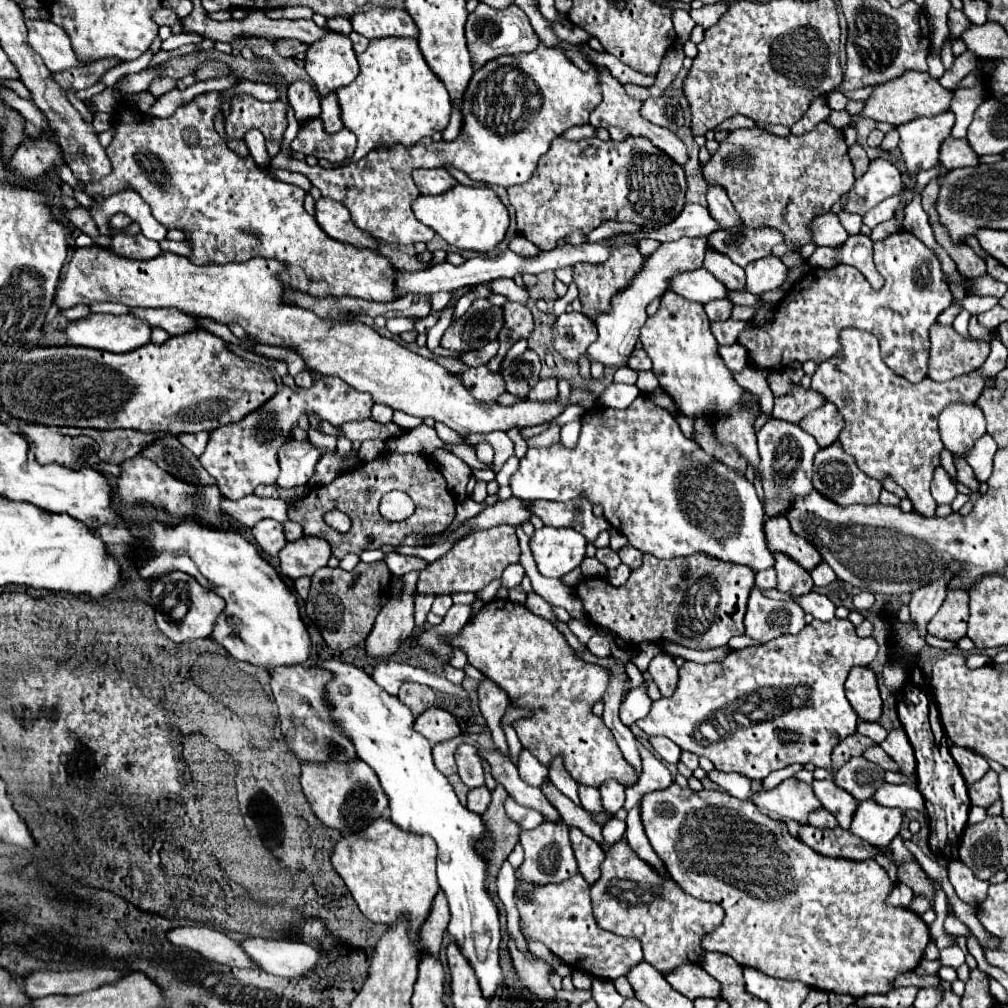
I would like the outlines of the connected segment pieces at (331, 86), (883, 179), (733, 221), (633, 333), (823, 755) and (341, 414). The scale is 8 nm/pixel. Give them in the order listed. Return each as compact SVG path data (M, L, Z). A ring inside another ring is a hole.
M329 31L327 39L313 43L305 57L305 71L315 81L321 97L349 85L359 75L359 65L349 37Z
M875 159L867 173L855 181L853 191L847 193L845 211L865 215L869 209L879 205L883 199L897 195L901 191L901 173L887 159Z
M709 187L707 201L709 201L707 209L709 209L711 217L719 223L719 229L731 229L733 225L743 225L741 217L733 209L733 205L731 205L727 193L723 191L723 187Z
M695 237L695 239L677 239L671 243L661 243L659 249L647 257L645 269L639 271L639 275L631 281L631 287L623 289L619 295L615 295L615 299L611 301L611 313L603 313L597 315L595 325L599 329L599 339L587 349L589 359L595 359L603 365L623 365L637 339L639 339L639 331L647 319L645 307L655 299L661 297L667 291L667 281L669 275L675 275L675 271L693 271L697 267L703 265L705 259L705 249L707 249L707 237Z
M831 619L829 623L823 623L823 621L811 621L811 625L807 625L803 631L799 631L797 635L781 635L777 639L773 639L771 643L765 643L761 647L747 647L747 649L741 649L741 651L731 651L725 661L719 661L719 663L709 663L709 665L699 665L699 663L689 663L685 661L685 665L679 669L679 685L677 685L677 691L671 699L667 697L661 697L657 701L653 701L651 705L651 711L647 713L645 719L639 719L637 727L641 731L645 731L647 735L663 735L663 737L669 737L673 743L677 743L683 751L691 751L695 755L705 755L717 771L723 771L723 773L739 773L739 775L745 775L747 779L759 779L763 781L771 771L777 771L777 769L783 769L787 765L793 765L793 763L799 763L799 765L805 765L805 763L813 763L815 767L823 767L827 771L831 771L831 751L833 747L845 739L847 735L855 733L857 731L857 723L859 723L859 715L853 711L853 707L849 705L847 697L845 697L845 679L847 679L847 671L855 665L869 665L877 655L877 643L873 637L865 637L865 639L859 639L855 635L855 627L849 619ZM703 725L709 725L711 733L705 731L703 733Z
M323 377L309 389L299 387L297 391L291 391L289 387L283 387L273 399L259 407L259 411L253 411L243 421L215 429L211 433L211 443L207 443L207 451L199 457L199 461L209 471L209 475L217 479L219 491L227 499L241 499L245 495L251 495L257 485L273 485L277 481L277 451L291 439L291 427L297 423L301 413L317 413L321 419L337 427L347 421L369 419L371 407L371 395L359 393L335 377Z

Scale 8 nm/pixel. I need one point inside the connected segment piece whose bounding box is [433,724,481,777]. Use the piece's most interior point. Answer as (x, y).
(442, 752)

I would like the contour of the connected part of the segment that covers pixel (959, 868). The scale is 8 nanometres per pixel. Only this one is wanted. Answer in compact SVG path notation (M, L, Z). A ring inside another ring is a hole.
M957 859L947 861L947 877L961 901L975 907L975 903L981 903L985 899L989 881L977 881L971 875L971 869L965 867L961 861Z

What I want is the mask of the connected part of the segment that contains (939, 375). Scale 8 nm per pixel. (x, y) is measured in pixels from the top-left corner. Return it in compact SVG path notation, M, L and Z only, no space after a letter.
M935 323L929 329L929 341L931 351L927 377L933 381L947 381L979 369L991 351L987 341L975 341L973 337L959 335L941 323Z

